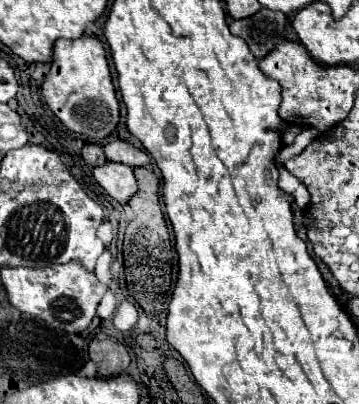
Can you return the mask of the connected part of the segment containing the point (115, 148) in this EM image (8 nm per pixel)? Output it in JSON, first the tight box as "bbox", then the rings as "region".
{"bbox":[103,140,151,168],"region":[[[115,140],[115,142],[107,144],[103,150],[105,150],[107,160],[119,162],[119,164],[125,164],[131,168],[141,168],[141,166],[145,168],[147,164],[151,164],[151,158],[143,150],[135,148],[133,144],[129,144],[125,140]]]}

